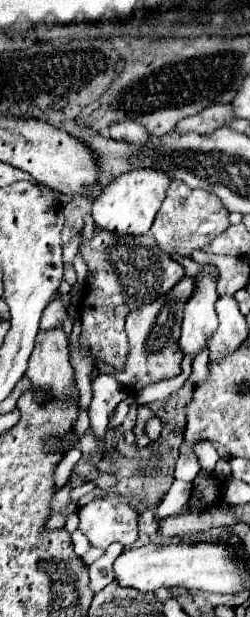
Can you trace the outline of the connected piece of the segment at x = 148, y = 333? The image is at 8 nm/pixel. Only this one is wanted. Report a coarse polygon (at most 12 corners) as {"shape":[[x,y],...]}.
{"shape":[[184,275],[168,295],[130,311],[130,353],[118,371],[96,363],[132,393],[180,375]]}

